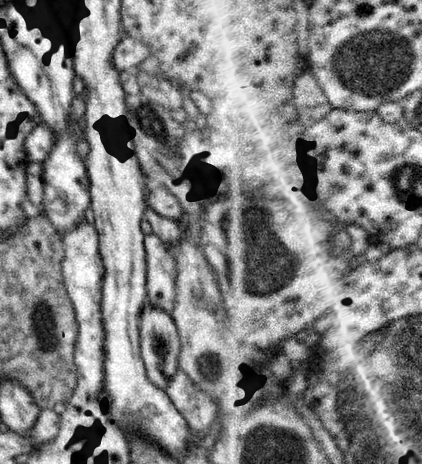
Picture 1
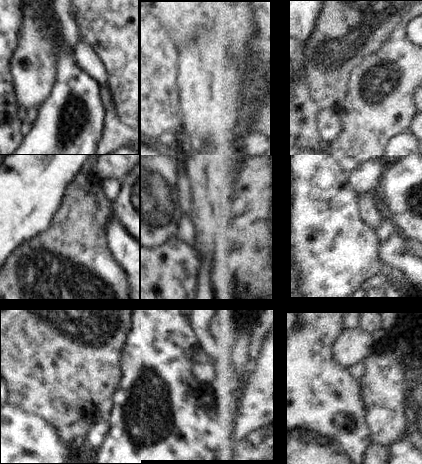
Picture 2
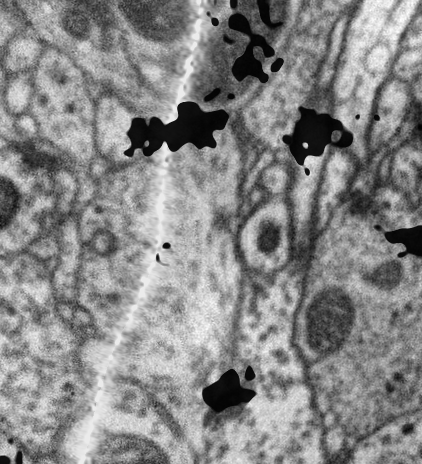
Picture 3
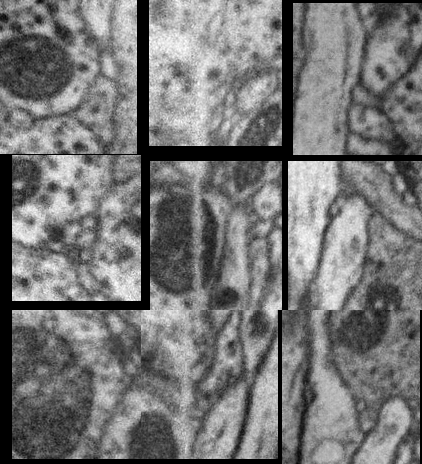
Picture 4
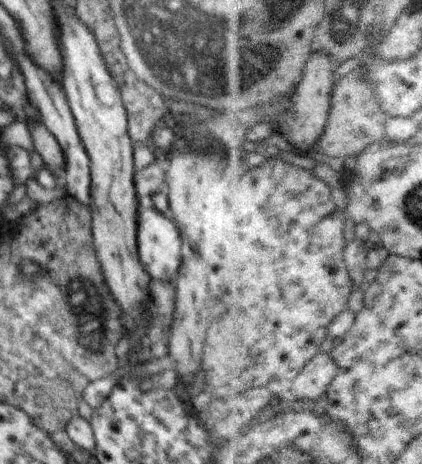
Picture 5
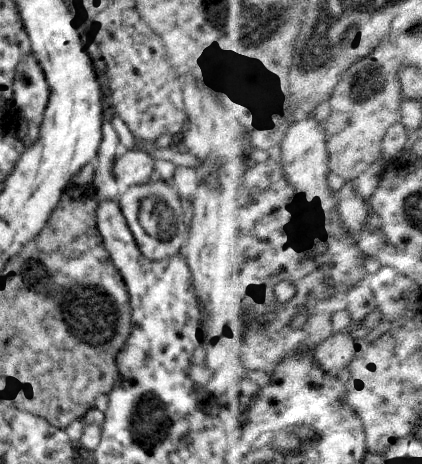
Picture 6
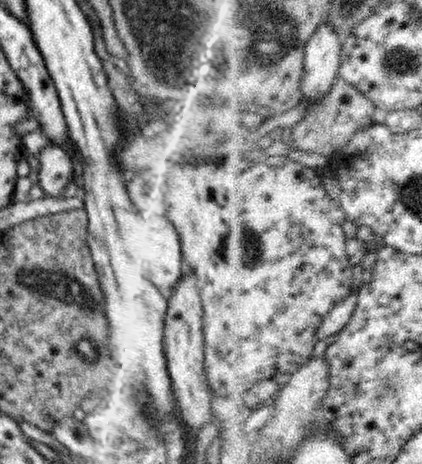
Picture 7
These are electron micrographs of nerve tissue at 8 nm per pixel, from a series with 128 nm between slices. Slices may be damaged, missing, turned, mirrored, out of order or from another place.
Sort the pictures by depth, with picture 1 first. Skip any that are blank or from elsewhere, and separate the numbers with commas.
1, 4, 7, 5, 3, 6, 2

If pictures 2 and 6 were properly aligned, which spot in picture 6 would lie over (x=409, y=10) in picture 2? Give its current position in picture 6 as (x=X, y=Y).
(x=401, y=10)

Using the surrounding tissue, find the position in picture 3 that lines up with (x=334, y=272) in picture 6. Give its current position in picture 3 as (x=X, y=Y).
(x=89, y=267)

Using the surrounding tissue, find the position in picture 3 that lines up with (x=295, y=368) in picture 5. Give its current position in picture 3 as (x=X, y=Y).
(x=121, y=372)

